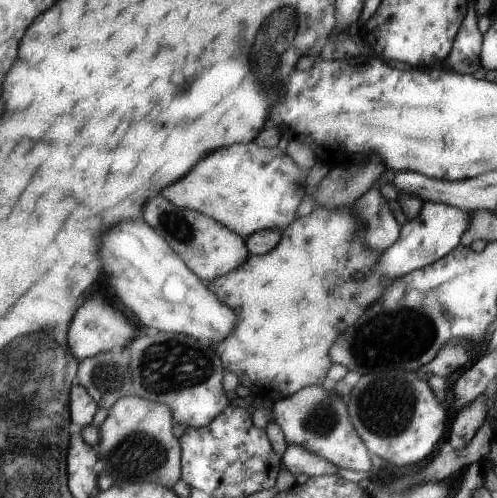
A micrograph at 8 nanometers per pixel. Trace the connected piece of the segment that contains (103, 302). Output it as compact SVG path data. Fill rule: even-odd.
M98 292L80 308L69 332L69 341L75 355L84 360L116 347L129 346L134 330L136 326L130 322L130 318L120 308L110 304L104 292Z

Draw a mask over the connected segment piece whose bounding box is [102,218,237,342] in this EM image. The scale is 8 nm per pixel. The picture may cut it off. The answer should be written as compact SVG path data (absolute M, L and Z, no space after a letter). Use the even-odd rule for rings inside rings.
M143 218L126 220L108 232L104 236L102 258L118 300L126 302L139 326L154 326L159 331L188 334L210 342L222 342L237 327L236 311L220 302L207 282Z

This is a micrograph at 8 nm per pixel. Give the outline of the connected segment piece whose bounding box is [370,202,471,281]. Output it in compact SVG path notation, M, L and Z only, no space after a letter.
M424 202L421 215L401 226L401 239L382 252L381 259L370 274L393 279L408 275L414 270L426 267L449 255L461 245L462 236L469 230L471 213L436 202Z

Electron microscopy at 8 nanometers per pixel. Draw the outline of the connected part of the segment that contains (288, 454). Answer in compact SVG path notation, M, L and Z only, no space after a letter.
M288 444L284 456L282 456L282 467L291 472L294 477L306 474L308 477L338 475L338 466L314 452L306 450L300 444Z

